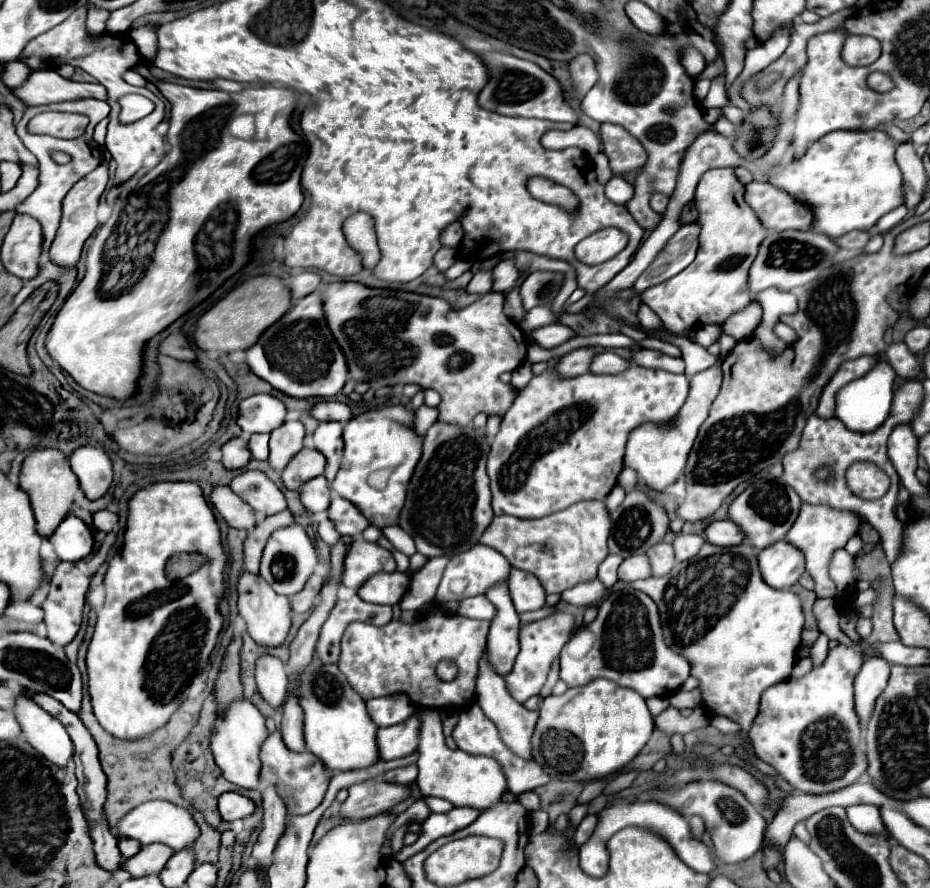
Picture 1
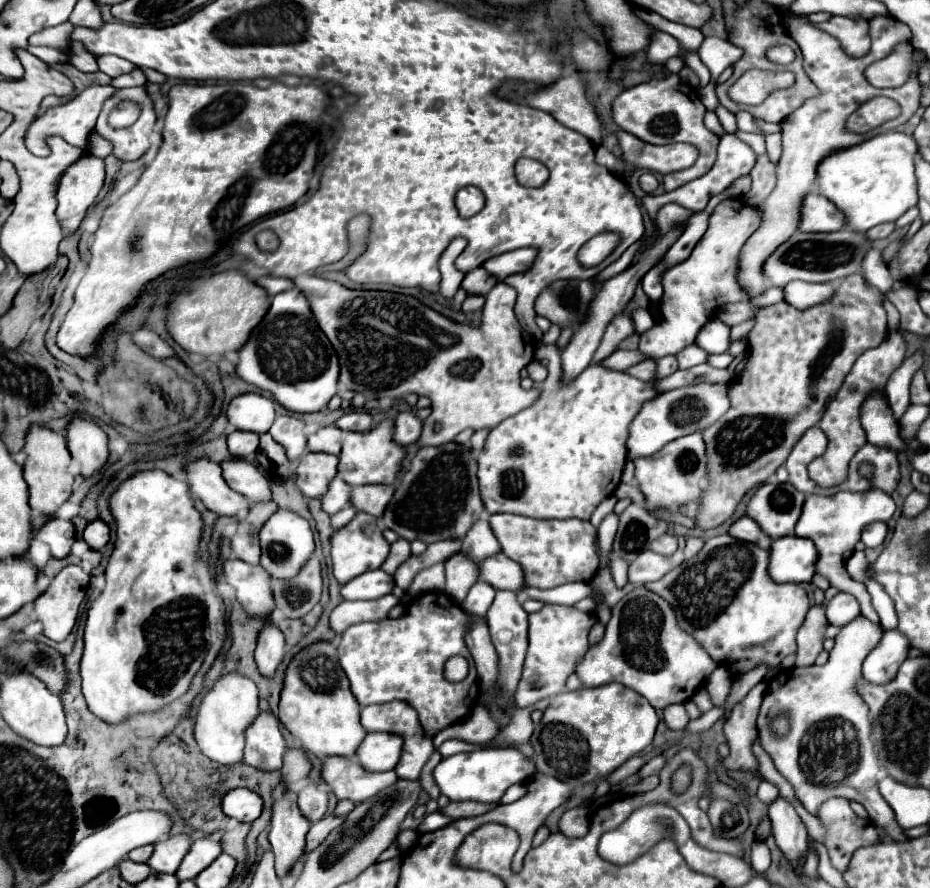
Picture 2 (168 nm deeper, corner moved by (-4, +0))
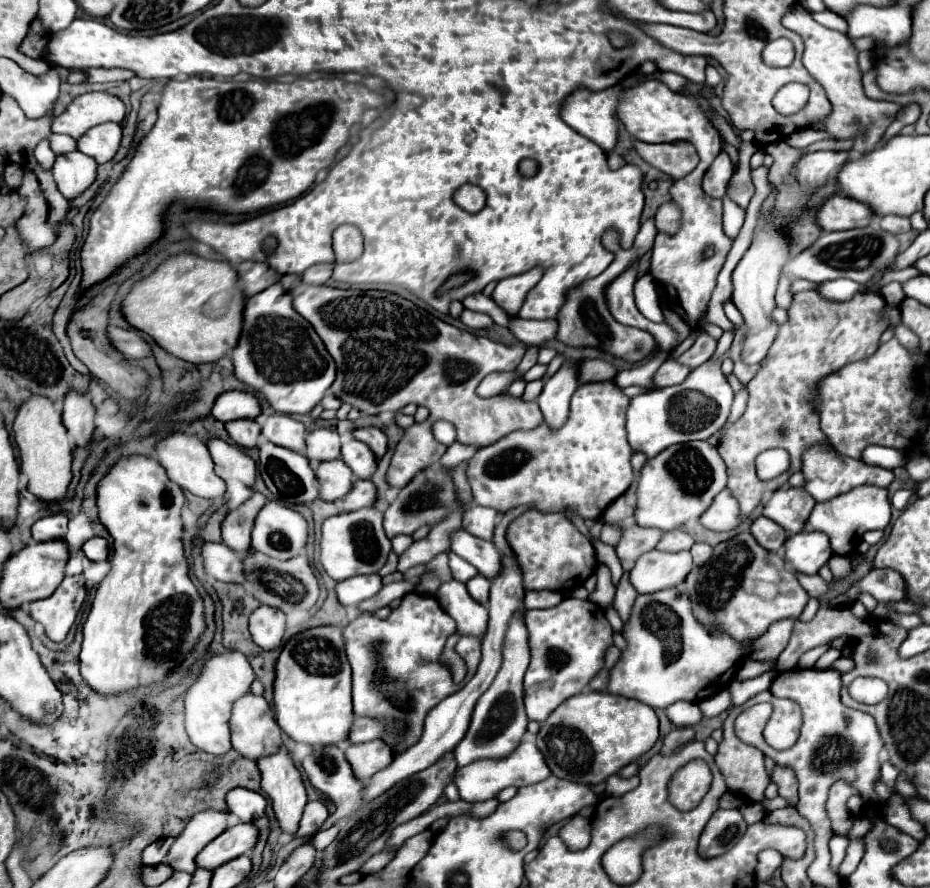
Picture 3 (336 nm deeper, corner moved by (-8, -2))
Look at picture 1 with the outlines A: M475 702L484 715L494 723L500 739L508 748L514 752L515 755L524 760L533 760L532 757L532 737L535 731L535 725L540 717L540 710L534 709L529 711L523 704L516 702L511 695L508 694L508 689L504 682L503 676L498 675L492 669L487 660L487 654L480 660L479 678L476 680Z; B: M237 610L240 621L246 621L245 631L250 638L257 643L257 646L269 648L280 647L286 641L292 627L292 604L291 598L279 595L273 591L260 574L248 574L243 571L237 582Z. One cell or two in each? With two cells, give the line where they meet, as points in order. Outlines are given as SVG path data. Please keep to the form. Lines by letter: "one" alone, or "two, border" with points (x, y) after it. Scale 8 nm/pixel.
A: one
B: one

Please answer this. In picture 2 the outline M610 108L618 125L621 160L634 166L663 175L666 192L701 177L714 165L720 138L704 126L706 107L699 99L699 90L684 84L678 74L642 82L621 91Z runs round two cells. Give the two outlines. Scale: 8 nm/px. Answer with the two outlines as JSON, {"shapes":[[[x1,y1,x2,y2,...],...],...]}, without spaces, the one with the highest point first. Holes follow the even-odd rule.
{"shapes":[[[667,74,664,78,642,82,621,92,615,96,610,108,613,121,618,125,619,130,635,135,638,139,653,145,684,142,698,149,699,159,689,169,663,176,666,192,682,187,712,168,720,138,704,126,704,113,707,109,700,102,698,89,693,89,690,84,684,84,678,74]],[[618,130,617,136,621,160,634,166,634,170,644,169,665,176,689,169,699,159,697,147,690,143,653,145,622,130]]]}

